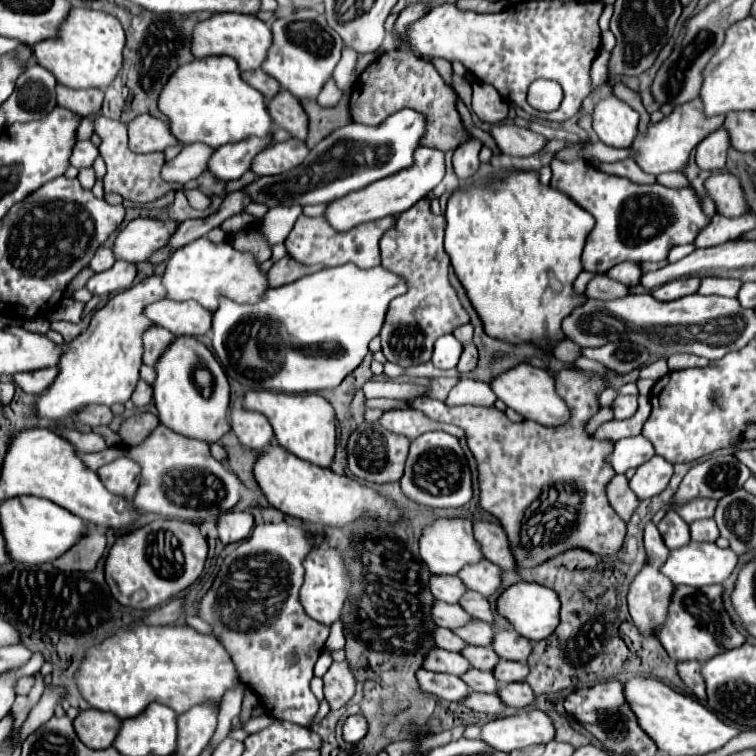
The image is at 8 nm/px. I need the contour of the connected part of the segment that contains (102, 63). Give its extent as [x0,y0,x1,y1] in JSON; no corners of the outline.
[34,9,126,89]

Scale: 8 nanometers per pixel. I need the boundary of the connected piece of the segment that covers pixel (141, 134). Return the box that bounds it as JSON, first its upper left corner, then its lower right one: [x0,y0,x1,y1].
[128,115,178,153]

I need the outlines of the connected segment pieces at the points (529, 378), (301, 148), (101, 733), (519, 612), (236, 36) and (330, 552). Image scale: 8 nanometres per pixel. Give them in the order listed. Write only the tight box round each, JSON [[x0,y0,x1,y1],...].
[[492,363,570,427],[252,139,310,175],[74,709,122,749],[498,581,560,641],[192,13,272,71],[300,545,354,625]]

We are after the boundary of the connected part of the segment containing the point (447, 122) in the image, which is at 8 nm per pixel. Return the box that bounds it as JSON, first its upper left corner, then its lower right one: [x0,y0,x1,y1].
[350,49,468,151]

